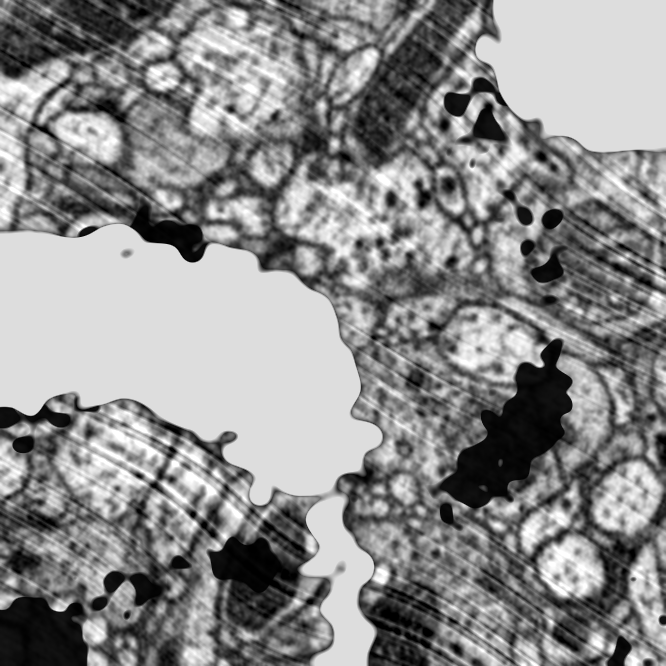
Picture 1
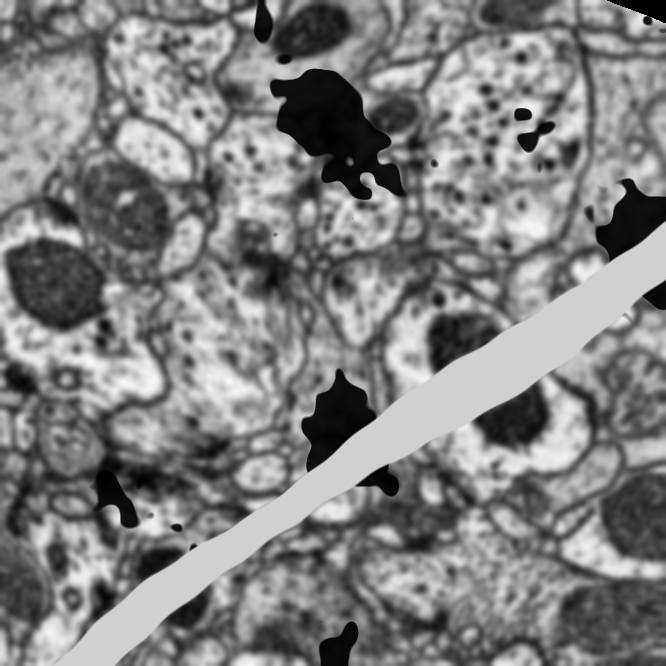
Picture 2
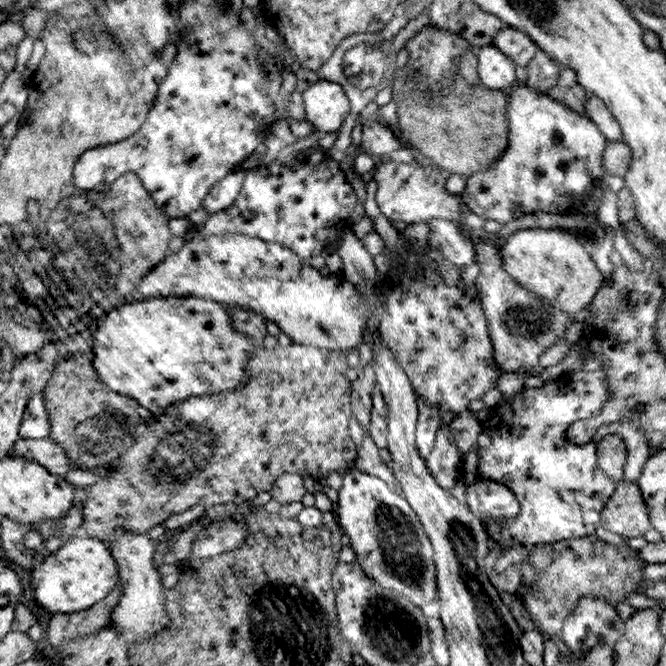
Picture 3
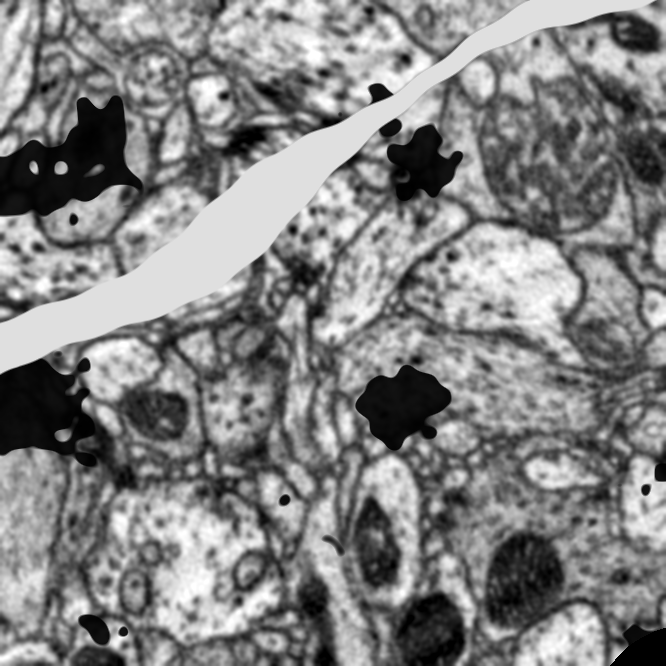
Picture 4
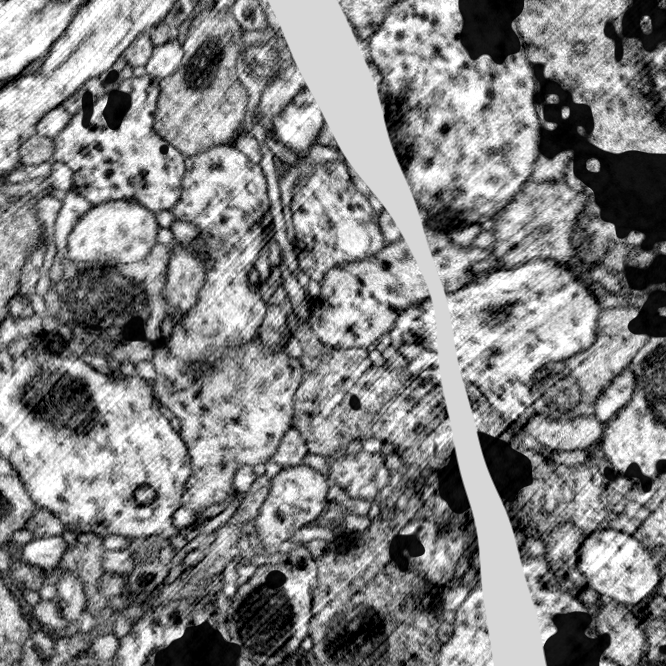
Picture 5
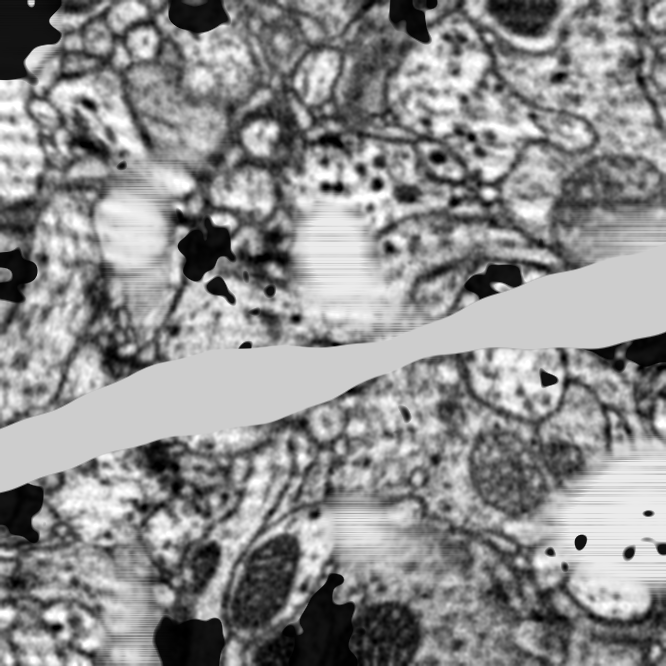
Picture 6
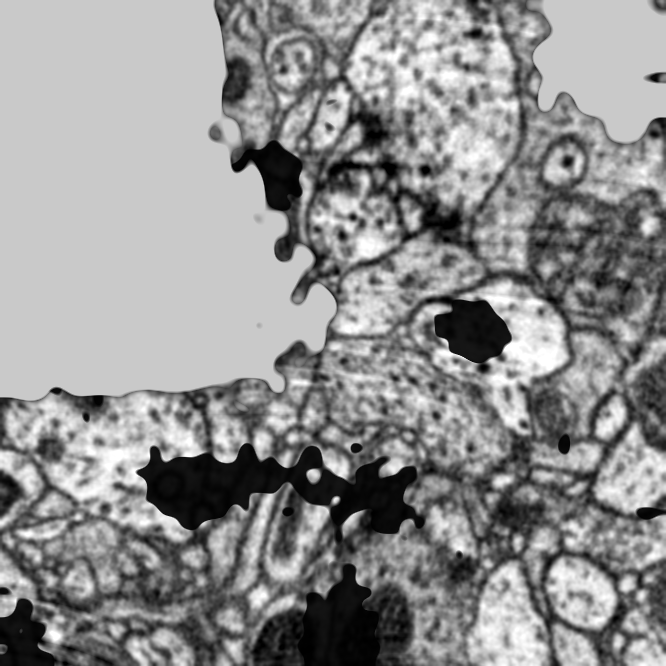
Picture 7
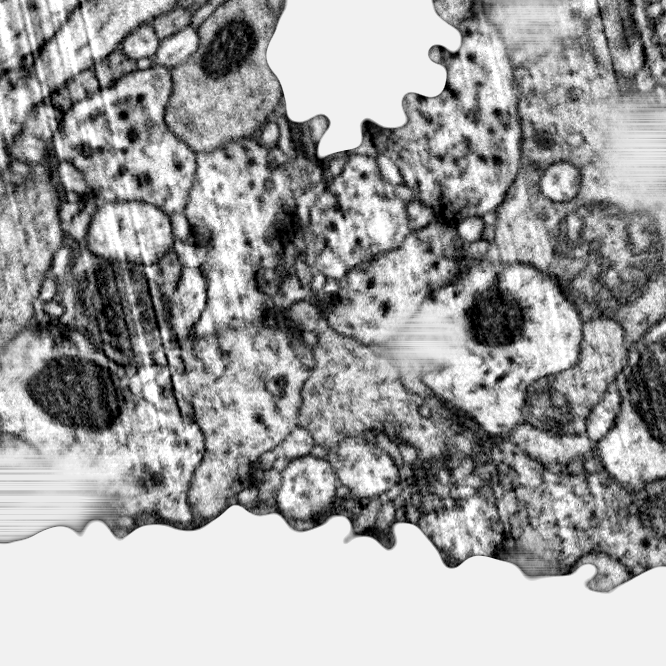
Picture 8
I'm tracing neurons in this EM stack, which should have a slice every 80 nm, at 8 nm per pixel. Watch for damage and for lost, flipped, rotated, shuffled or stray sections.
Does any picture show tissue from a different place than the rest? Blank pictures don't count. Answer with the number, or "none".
none

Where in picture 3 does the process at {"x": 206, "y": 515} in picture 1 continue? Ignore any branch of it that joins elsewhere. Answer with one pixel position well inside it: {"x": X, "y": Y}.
{"x": 487, "y": 500}

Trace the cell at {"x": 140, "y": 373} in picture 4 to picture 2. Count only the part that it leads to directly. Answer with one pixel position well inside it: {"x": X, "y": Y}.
{"x": 151, "y": 148}

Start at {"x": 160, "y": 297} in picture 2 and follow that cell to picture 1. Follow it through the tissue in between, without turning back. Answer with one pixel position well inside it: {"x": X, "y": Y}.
{"x": 115, "y": 453}

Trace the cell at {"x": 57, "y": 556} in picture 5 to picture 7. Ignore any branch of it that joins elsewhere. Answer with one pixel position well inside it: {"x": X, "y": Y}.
{"x": 43, "y": 531}

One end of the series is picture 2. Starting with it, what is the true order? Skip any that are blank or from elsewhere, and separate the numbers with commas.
2, 8, 5, 7, 4, 3, 6, 1

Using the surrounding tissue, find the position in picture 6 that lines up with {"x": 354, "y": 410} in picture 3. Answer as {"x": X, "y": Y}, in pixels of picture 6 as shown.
{"x": 336, "y": 438}

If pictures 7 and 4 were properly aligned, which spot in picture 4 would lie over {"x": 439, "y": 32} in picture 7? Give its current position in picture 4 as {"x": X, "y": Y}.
{"x": 296, "y": 9}

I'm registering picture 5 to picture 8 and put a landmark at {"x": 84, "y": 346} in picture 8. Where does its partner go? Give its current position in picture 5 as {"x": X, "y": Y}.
{"x": 62, "y": 351}

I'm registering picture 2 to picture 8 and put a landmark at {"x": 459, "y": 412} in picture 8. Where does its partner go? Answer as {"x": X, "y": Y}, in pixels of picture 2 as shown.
{"x": 447, "y": 479}

